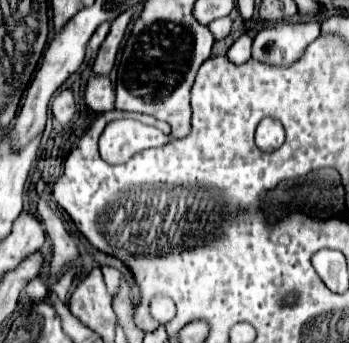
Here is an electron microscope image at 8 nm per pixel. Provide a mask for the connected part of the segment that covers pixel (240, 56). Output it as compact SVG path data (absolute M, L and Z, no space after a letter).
M242 34L242 36L232 44L232 48L228 50L228 58L230 58L232 62L250 60L250 46L252 46L250 34Z

